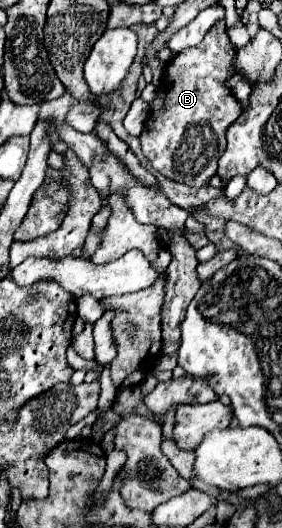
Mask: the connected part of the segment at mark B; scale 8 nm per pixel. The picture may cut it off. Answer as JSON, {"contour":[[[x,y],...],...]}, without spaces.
{"contour":[[[222,18],[196,48],[184,50],[168,62],[158,96],[150,104],[152,116],[140,134],[144,156],[152,162],[152,168],[166,178],[200,188],[216,174],[218,158],[222,150],[226,150],[226,126],[242,114],[242,104],[224,86],[224,80],[234,74],[232,60],[234,46],[224,32]]]}

